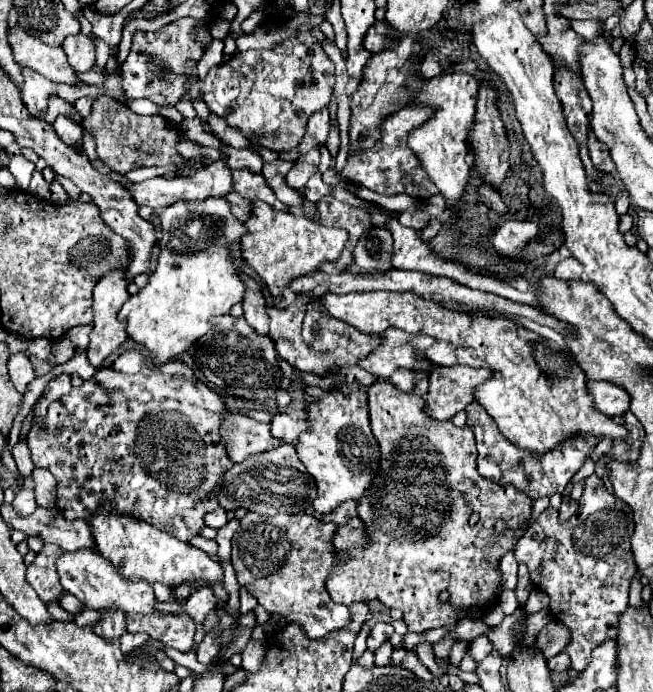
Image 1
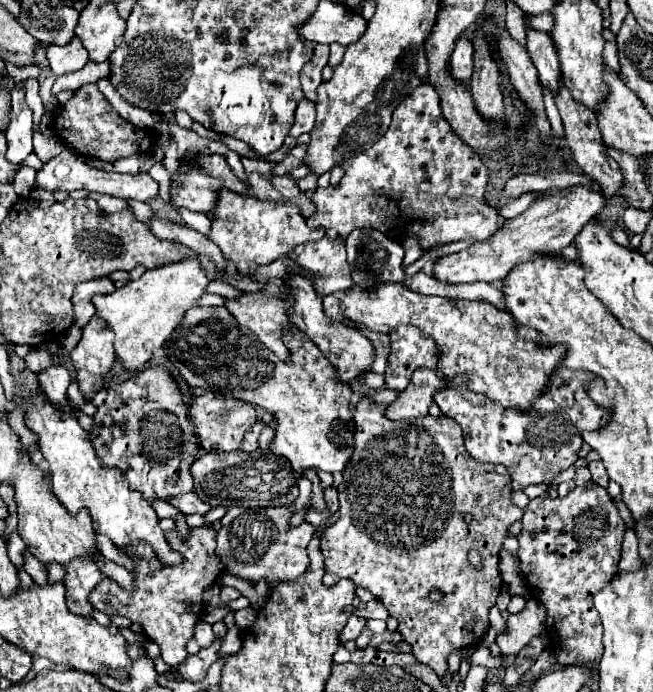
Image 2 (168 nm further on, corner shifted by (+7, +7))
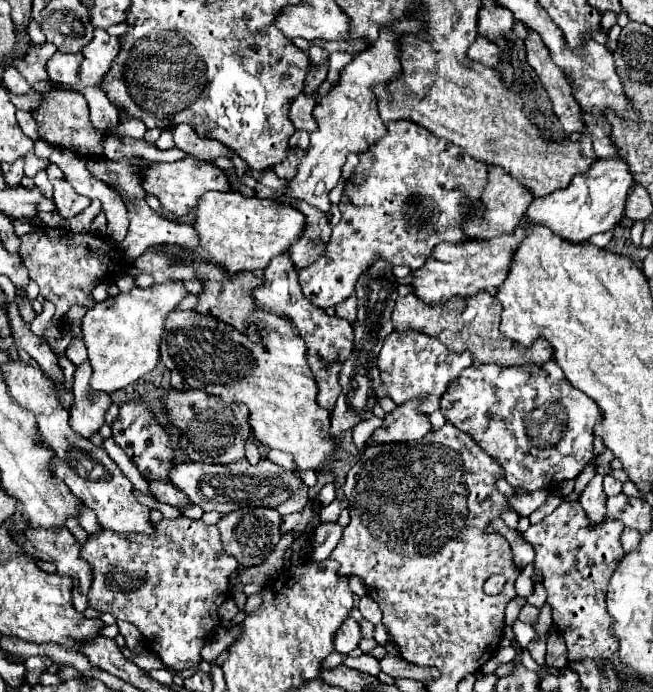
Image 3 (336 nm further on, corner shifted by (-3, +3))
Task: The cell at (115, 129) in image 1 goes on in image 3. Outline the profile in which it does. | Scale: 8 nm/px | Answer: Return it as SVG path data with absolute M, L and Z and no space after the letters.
M52 88L42 94L42 104L40 108L32 110L32 118L38 124L38 138L60 148L68 148L84 158L100 158L102 156L102 132L94 130L90 118L88 118L88 102L82 94L62 90L62 88Z

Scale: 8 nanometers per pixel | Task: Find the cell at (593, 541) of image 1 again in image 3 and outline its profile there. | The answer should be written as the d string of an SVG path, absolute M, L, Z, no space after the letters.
M562 502L548 518L524 532L524 540L536 552L534 566L544 572L552 618L566 640L570 660L612 658L618 650L618 640L610 634L614 618L606 610L606 586L624 556L620 544L622 528L616 520L604 520L604 524L594 528L580 502Z

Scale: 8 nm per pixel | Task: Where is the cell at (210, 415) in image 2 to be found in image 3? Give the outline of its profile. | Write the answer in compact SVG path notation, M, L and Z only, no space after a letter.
M184 384L184 388L174 388L162 396L162 404L174 428L180 432L180 448L194 462L206 464L230 464L244 458L244 444L250 438L248 408L244 404L226 404L222 398L214 398L204 390L194 390Z

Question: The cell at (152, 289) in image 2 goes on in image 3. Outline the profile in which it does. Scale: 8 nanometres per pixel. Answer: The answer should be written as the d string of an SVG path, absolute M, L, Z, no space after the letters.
M182 282L154 284L152 288L132 288L128 294L106 298L90 308L82 318L82 338L92 366L90 388L96 392L112 394L156 368L160 360L160 338L164 334L166 316L176 310L176 304L186 296Z

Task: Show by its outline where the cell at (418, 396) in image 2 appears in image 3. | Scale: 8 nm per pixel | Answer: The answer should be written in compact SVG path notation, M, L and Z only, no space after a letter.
M410 400L398 406L392 414L386 414L380 428L374 430L370 444L398 444L414 442L430 432L430 420L418 412L418 400Z

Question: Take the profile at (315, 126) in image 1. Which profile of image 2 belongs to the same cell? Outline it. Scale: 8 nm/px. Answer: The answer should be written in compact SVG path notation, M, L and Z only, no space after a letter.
M304 98L298 104L298 108L296 108L296 122L294 122L292 130L290 130L290 136L298 138L300 134L310 132L312 126L314 126L314 122L316 122L316 106L308 98Z

